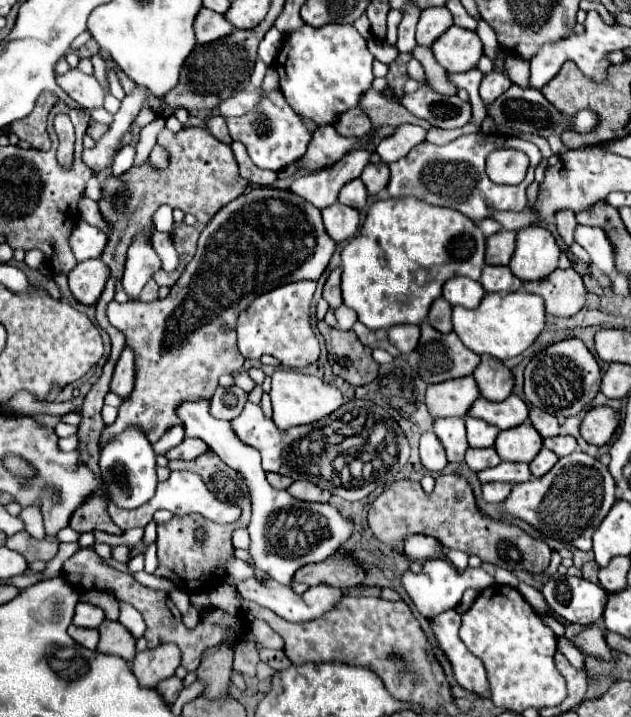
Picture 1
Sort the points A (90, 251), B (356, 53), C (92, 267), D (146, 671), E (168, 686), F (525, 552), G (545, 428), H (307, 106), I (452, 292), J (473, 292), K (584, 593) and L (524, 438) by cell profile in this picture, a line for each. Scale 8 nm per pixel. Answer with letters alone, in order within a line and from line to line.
A
B H
C
D
E
F
G
I J
K
L

